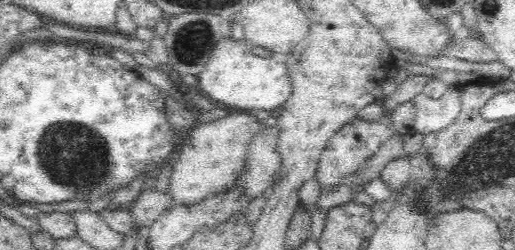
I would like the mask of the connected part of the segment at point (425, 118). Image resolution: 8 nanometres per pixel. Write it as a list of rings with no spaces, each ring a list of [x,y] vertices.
[[[459,83],[447,85],[446,91],[438,98],[430,98],[422,93],[414,97],[418,108],[413,127],[422,135],[440,131],[456,120],[461,109],[461,90]]]

